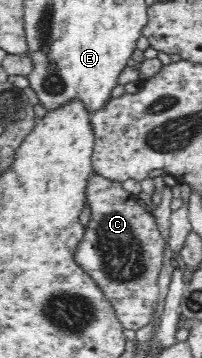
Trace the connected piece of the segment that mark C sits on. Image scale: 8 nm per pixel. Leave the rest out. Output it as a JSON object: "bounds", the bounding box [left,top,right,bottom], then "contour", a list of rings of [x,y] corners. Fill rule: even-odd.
{"bounds":[73,172,166,330],"contour":[[[92,172],[86,189],[86,208],[90,208],[90,220],[84,230],[82,244],[78,244],[73,255],[73,261],[82,267],[101,288],[104,296],[114,307],[114,312],[123,328],[140,330],[150,324],[158,304],[158,276],[164,258],[166,242],[156,225],[152,213],[144,211],[136,203],[133,194],[126,191],[120,182],[107,180]]]}

